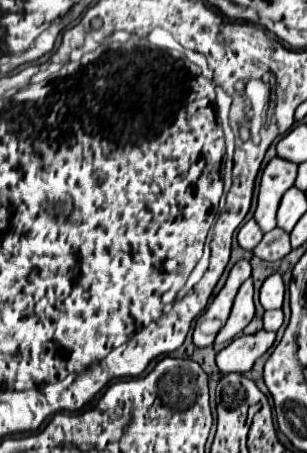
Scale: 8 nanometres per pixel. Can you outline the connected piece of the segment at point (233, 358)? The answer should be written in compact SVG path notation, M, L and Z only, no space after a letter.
M258 331L256 335L236 337L228 347L216 355L218 369L222 373L246 373L252 369L254 361L262 357L276 341L276 333Z

